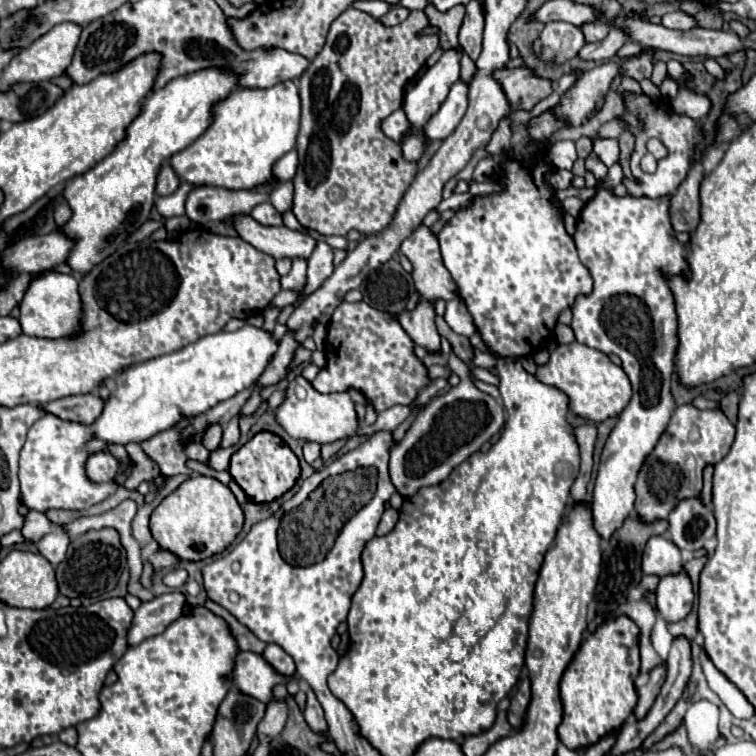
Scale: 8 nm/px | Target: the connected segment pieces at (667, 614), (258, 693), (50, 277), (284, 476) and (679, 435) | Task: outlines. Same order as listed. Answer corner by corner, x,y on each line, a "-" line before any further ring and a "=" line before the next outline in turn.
686,570
662,578
656,588
656,600
658,600
658,614
666,622
682,620
692,610
694,604
694,590
=
240,652
236,658
236,668
232,674
232,682
234,686
268,704
272,700
272,690
278,684
288,684
292,680
292,676
284,678
284,674
276,674
276,670
272,670
272,666
268,666
268,662
264,662
262,654
256,652
=
44,270
32,276
26,294
20,302
20,324
24,334
40,336
40,338
60,338
74,336
80,318
82,318
82,302
78,294
78,282
72,274
62,274
56,270
=
260,432
242,448
238,448
230,458
228,472
238,482
238,486
246,492
252,502
272,502
286,494
300,476
300,464
288,444
272,432
=
694,404
676,406
666,432
646,458
636,480
636,512
644,522
668,518
680,498
698,496
702,490
702,468
722,460
734,442
734,424
720,408
698,410

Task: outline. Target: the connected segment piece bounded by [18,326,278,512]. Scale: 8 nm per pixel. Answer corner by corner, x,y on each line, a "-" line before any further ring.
242,326
236,332
222,330
202,336
178,352
146,360
120,372
114,378
116,390
92,426
44,414
40,422
32,424
20,452
18,476
22,504
28,510
46,512
52,508
84,510
102,502
116,490
116,484
92,484
86,478
84,462
88,454
104,450
108,442
128,444
148,440
160,430
174,426
180,416
198,416
218,402
236,396
260,378
276,350
278,342
274,334
264,328

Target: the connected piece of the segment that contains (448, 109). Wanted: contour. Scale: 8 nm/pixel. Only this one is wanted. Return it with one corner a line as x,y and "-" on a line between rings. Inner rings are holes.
458,80
452,84
448,98
440,104
440,110
432,114
428,120
428,126
424,126
424,132
432,140
444,140
452,134
452,130
458,126
460,118
464,116
468,108
468,84
464,80

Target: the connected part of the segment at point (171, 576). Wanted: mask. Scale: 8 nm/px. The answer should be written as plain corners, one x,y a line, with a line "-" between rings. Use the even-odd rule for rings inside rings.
174,569
172,572
168,573
164,578
163,582
173,589
177,589
183,582
185,582
185,578
187,577
187,572
181,572
181,578
179,575
179,570

